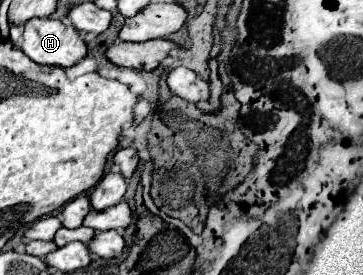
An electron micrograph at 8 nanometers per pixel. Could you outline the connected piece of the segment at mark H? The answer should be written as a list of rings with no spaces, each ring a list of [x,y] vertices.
[[[31,18],[23,26],[23,48],[35,64],[73,66],[85,58],[87,44],[71,24],[55,18]]]

